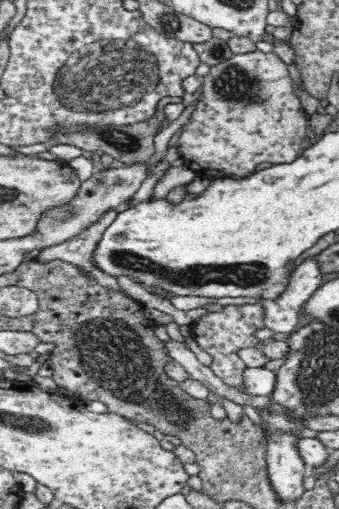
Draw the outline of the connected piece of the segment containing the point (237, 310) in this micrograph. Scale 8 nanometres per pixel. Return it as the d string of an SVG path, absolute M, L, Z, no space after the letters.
M244 304L244 306L226 306L222 312L212 312L196 322L190 329L194 339L202 351L212 357L211 370L218 379L230 387L238 388L243 384L243 373L247 368L246 363L239 358L237 353L244 348L256 347L262 349L263 343L259 342L253 334L264 328L263 307L260 304Z

